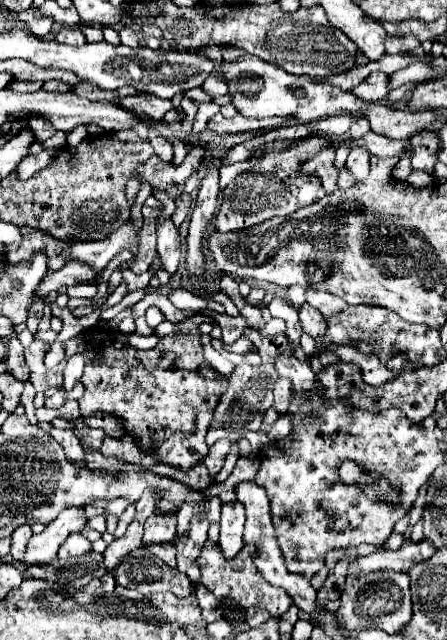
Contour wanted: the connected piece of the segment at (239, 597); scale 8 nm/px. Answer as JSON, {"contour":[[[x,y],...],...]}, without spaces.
{"contour":[[[207,541],[197,561],[201,567],[201,583],[215,595],[215,599],[219,599],[219,603],[231,601],[235,605],[241,605],[241,609],[261,607],[261,609],[267,609],[271,617],[281,617],[291,605],[291,597],[287,597],[287,593],[281,595],[283,589],[271,587],[263,579],[263,575],[259,575],[259,569],[255,567],[255,551],[251,551],[251,547],[247,545],[243,545],[239,555],[235,555],[233,559],[225,559],[223,553],[219,551],[219,545],[213,545],[211,541]]]}

